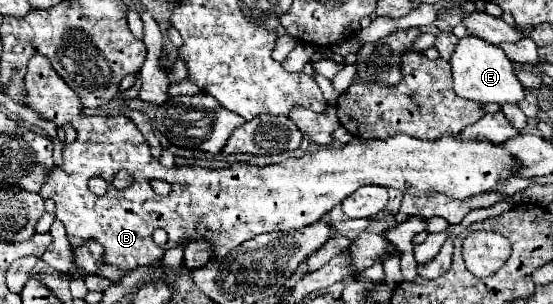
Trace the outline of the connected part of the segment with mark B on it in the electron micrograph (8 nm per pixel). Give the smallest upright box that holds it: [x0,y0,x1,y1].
[26,53,514,269]

